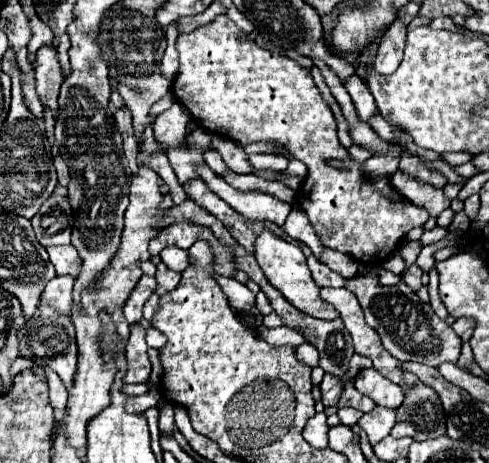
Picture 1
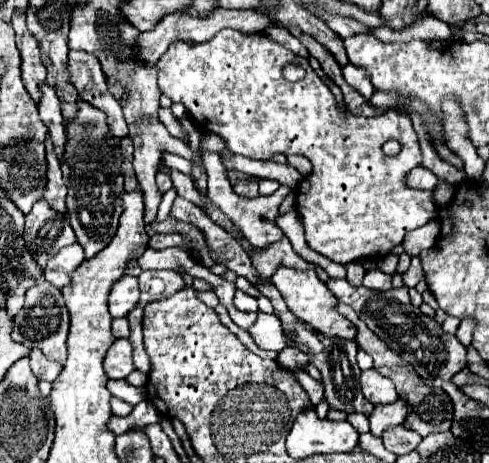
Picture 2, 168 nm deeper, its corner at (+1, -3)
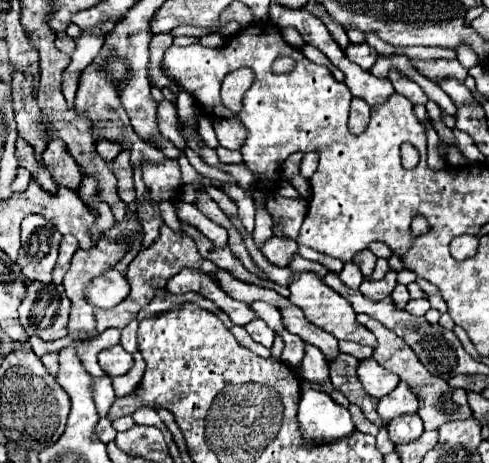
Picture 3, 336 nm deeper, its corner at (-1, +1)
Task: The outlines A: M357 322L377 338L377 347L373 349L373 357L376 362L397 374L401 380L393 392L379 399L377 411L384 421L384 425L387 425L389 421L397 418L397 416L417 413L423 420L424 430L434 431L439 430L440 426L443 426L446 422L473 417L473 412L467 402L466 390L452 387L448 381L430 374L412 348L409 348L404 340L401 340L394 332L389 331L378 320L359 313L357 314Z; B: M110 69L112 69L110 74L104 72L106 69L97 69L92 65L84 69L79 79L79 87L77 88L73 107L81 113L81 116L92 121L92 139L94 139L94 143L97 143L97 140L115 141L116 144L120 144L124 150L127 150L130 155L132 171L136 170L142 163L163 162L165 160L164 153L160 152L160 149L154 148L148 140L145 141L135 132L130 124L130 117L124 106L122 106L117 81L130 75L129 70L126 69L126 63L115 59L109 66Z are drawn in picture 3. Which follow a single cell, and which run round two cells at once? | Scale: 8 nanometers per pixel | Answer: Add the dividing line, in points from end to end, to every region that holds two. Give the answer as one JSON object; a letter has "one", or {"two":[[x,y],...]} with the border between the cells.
{"A":{"two":[[401,381],[407,383],[417,398],[417,412]]},"B":"one"}

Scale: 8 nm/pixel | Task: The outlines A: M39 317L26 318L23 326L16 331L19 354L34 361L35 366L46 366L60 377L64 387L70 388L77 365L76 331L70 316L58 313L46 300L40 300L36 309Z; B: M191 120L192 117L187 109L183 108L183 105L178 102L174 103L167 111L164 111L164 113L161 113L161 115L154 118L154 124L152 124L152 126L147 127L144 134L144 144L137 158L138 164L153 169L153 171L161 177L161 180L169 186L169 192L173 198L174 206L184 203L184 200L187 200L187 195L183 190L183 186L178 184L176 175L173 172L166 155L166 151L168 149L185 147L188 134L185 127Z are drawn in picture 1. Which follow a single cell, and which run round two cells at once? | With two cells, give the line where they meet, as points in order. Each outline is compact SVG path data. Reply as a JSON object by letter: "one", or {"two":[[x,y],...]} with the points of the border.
{"A":"one","B":{"two":[[152,126],[152,137],[165,152]]}}

